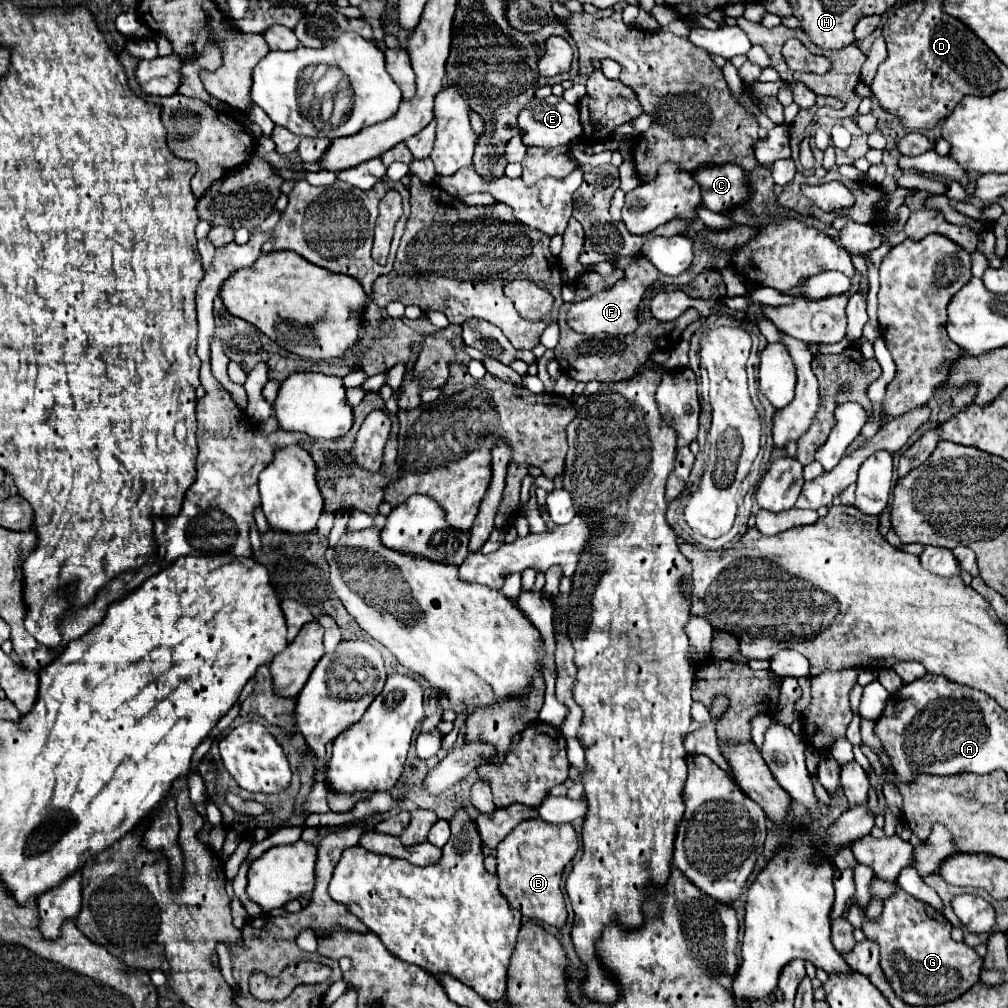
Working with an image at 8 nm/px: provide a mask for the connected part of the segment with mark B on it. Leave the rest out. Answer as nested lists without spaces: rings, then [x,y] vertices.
[[[543,819],[521,821],[505,841],[497,845],[497,875],[499,891],[505,895],[511,909],[521,911],[525,919],[537,919],[553,927],[563,927],[567,921],[565,899],[561,893],[561,875],[565,865],[577,853],[577,833],[571,823],[547,823]]]

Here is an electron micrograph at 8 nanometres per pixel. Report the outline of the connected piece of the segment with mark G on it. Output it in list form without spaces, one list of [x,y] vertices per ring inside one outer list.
[[[897,887],[895,895],[885,899],[883,903],[883,915],[877,921],[865,919],[863,931],[869,939],[875,939],[881,947],[881,969],[885,973],[885,979],[893,987],[895,995],[905,1001],[907,1005],[941,1005],[947,1001],[953,1001],[961,997],[965,991],[969,991],[979,981],[979,971],[983,965],[983,959],[975,953],[975,949],[967,947],[965,943],[955,943],[951,939],[951,923],[931,905],[925,905],[923,901],[917,901],[915,897],[909,897],[909,893],[901,891]]]

